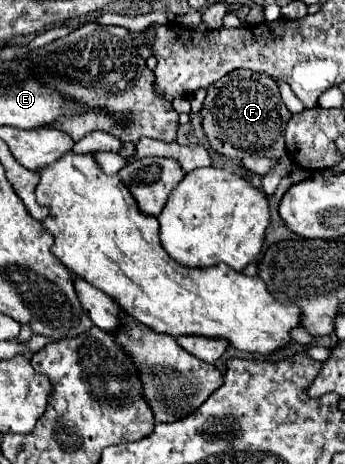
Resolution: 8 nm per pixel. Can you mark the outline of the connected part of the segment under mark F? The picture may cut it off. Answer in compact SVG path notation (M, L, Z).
M236 69L224 75L220 81L208 87L208 95L202 105L202 117L204 133L212 149L232 161L240 161L248 155L272 159L286 155L284 131L290 111L282 103L276 81L266 73Z

